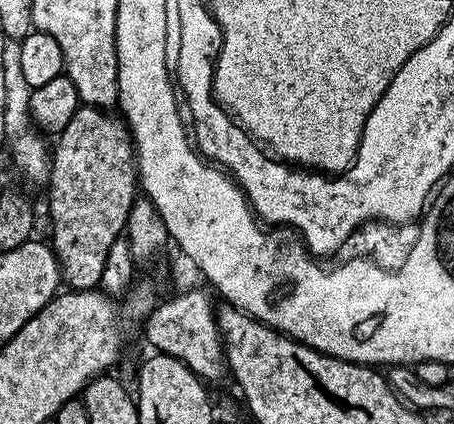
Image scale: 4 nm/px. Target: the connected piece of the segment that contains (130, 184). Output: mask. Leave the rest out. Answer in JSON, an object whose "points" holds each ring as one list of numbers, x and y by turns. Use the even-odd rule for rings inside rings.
{"points":[[81,105,70,117,70,125,55,136,47,187,48,219,52,222,50,246,60,263,63,282,74,291,99,288,110,245,124,235,132,202,138,197,136,148,123,118]]}

